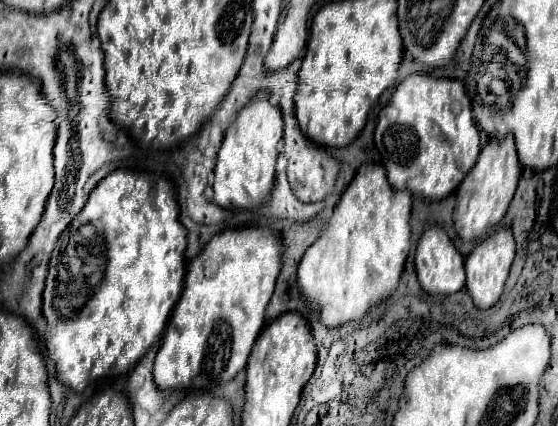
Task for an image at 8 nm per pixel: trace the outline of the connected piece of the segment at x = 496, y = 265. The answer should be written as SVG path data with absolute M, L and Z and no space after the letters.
M508 227L498 229L488 239L478 243L472 249L472 253L465 258L465 287L478 309L488 309L500 299L512 261L514 261L514 237L512 237L512 231Z

